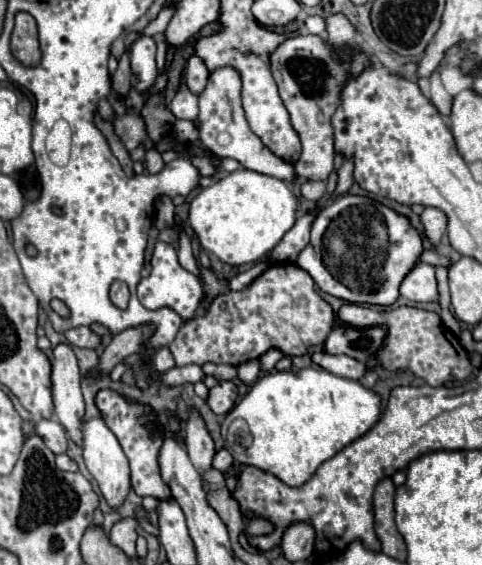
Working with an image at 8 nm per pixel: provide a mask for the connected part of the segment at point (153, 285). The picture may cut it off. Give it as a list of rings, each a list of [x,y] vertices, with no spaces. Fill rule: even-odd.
[[[157,243],[153,257],[151,257],[151,275],[147,279],[141,279],[137,285],[137,297],[141,301],[141,305],[145,309],[159,309],[159,307],[171,307],[173,311],[177,311],[183,321],[193,319],[195,309],[199,305],[199,299],[203,295],[201,289],[201,281],[199,277],[195,277],[193,273],[189,273],[187,269],[183,269],[177,261],[177,251],[167,245],[167,243]]]

